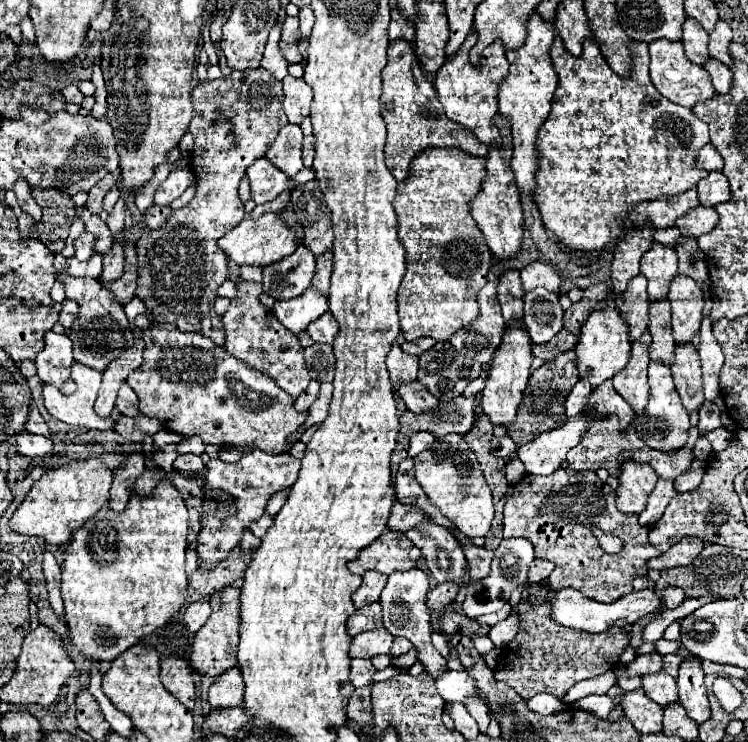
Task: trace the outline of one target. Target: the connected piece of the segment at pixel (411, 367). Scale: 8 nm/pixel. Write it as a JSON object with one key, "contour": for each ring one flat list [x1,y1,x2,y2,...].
{"contour":[[394,341,386,357,386,367,390,371,390,381,394,387,400,383,412,383,418,375,418,357,404,353,400,345]]}

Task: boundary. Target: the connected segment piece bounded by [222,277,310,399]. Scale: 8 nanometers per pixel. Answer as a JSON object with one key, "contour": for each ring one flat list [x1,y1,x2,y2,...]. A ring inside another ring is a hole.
{"contour":[[236,277,234,283,238,293,234,299,230,299,230,307,222,315,222,325,226,331,224,347,228,349,230,355,246,359,248,365,270,375,278,383,278,387,282,387,296,399,308,387,310,381,304,363,304,347,298,343,298,337,292,331,284,329,276,315,260,303,262,283,250,283,244,281,242,277]]}

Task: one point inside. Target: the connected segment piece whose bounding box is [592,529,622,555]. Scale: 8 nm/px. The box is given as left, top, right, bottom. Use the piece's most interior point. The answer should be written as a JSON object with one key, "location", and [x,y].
{"location":[610,543]}

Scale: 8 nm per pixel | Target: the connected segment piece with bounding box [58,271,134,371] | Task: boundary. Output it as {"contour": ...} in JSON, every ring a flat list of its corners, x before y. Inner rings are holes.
{"contour":[[66,271,58,273,58,281,64,285,66,297,74,299,80,305,80,313,70,329,70,339,72,339,72,347,74,347,74,359,78,363,96,367,98,371,104,371,108,367,108,363,116,357,120,357,120,353,124,349,128,349,134,341,132,337,132,327,126,319,124,307,120,303,116,303,112,299,112,293,108,289,104,289,96,279,92,277,72,277]]}

